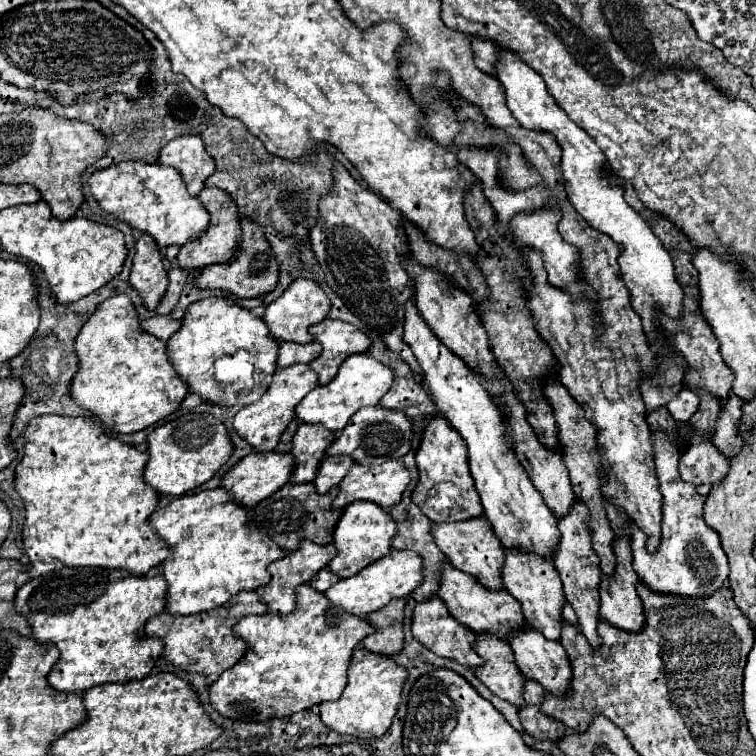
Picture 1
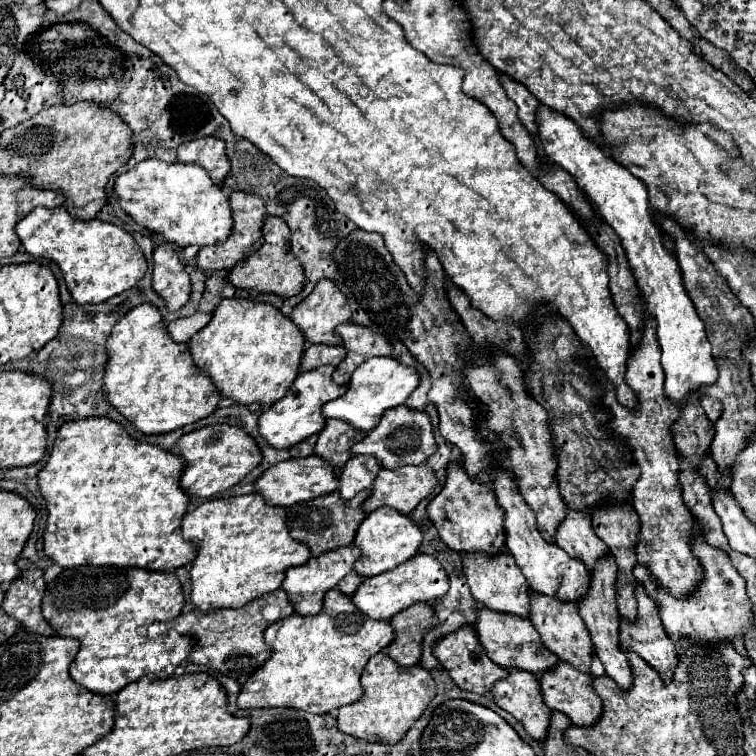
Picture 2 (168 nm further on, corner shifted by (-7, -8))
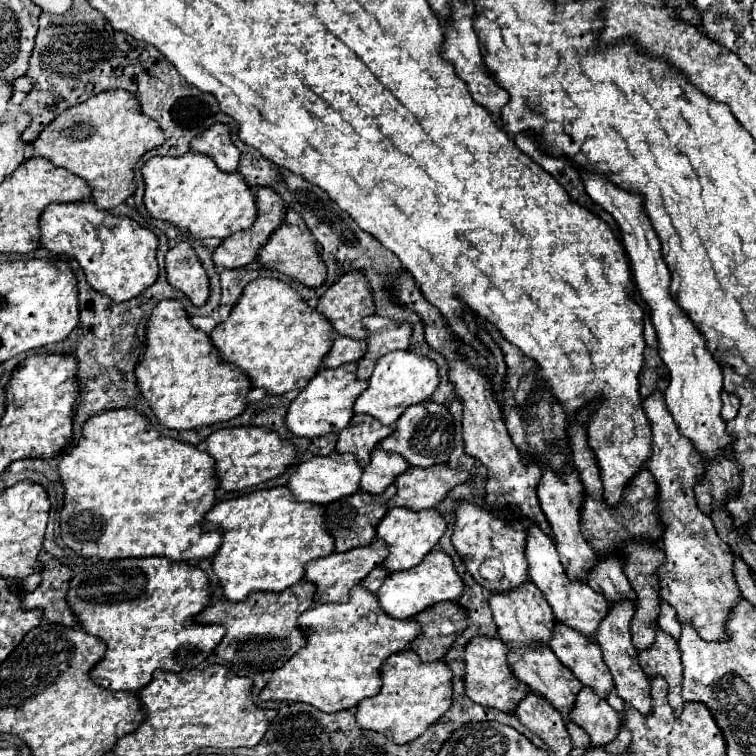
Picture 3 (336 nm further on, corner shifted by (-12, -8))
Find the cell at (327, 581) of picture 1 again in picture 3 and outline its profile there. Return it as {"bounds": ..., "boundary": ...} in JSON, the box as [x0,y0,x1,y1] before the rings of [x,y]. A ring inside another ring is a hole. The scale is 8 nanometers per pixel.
{"bounds":[360,567,388,593],"boundary":[[[376,567],[374,571],[370,571],[370,573],[360,581],[360,587],[376,593],[376,591],[380,589],[380,585],[382,585],[382,581],[384,581],[386,575],[388,575],[388,571],[384,571],[382,567]]]}

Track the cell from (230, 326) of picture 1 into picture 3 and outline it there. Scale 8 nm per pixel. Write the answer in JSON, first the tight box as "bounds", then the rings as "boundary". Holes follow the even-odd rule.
{"bounds":[210,279,332,395],"boundary":[[[256,279],[244,287],[228,321],[216,325],[216,329],[210,333],[210,339],[226,363],[232,363],[242,373],[246,373],[252,387],[264,389],[268,395],[282,395],[292,389],[304,389],[308,381],[318,373],[322,359],[332,345],[330,335],[332,327],[328,327],[328,323],[320,319],[320,313],[308,307],[290,285],[278,279]]]}

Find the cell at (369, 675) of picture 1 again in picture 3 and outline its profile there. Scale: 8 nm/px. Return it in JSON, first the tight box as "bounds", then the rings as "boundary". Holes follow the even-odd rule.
{"bounds":[356,649,452,743],"boundary":[[[410,649],[390,655],[380,667],[380,693],[368,697],[356,707],[356,725],[386,735],[394,743],[410,743],[418,739],[430,723],[440,719],[452,705],[452,671],[444,661],[420,663]]]}

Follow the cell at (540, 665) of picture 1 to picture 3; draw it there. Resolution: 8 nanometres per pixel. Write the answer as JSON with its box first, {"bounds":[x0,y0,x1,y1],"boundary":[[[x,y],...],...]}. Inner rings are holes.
{"bounds":[568,687,620,745],"boundary":[[[582,687],[578,691],[568,715],[590,735],[592,745],[606,745],[618,735],[620,715],[590,687]]]}

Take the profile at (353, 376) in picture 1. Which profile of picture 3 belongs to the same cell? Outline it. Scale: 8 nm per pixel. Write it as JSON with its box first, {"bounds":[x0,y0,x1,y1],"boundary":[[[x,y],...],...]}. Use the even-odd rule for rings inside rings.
{"bounds":[354,351,438,425],"boundary":[[[394,351],[376,361],[374,373],[368,379],[368,389],[356,399],[354,413],[372,415],[384,425],[392,425],[406,407],[426,401],[438,387],[438,365],[428,357],[418,357],[412,351]]]}

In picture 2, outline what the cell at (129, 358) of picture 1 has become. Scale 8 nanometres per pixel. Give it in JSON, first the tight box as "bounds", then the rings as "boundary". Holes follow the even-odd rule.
{"bounds":[103,303,221,435],"boundary":[[[141,303],[141,305],[133,307],[113,327],[113,333],[107,341],[107,349],[109,349],[109,363],[107,363],[107,371],[105,371],[105,379],[103,379],[105,397],[109,399],[111,405],[115,405],[125,415],[125,419],[131,425],[135,425],[135,429],[143,431],[145,435],[175,431],[183,425],[209,417],[217,409],[221,395],[213,387],[211,377],[201,373],[201,369],[193,363],[187,343],[175,343],[171,339],[165,319],[155,305]]]}

